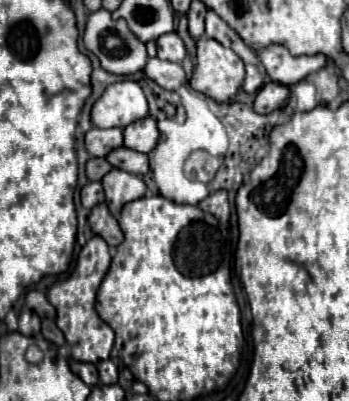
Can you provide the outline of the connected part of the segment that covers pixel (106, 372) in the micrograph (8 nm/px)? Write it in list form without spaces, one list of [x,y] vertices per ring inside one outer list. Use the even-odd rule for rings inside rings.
[[[110,359],[96,363],[96,367],[98,367],[100,381],[102,381],[104,385],[114,385],[114,383],[118,383],[118,367],[115,363],[112,363]]]

